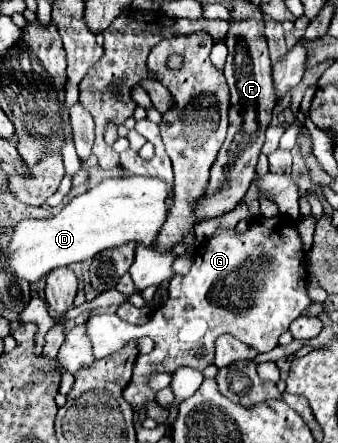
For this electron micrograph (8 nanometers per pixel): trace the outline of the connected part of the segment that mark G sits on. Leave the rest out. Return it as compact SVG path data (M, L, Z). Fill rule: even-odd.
M259 216L253 220L253 224L245 232L237 232L237 228L217 228L215 234L201 244L195 254L193 254L193 266L189 274L181 278L173 278L169 282L169 300L163 304L159 310L163 318L149 320L143 326L129 326L125 320L115 316L113 312L91 312L89 314L89 324L87 324L87 334L93 344L93 356L103 358L111 354L113 350L125 346L125 342L141 336L151 336L155 340L155 350L139 356L137 364L133 368L133 380L125 388L123 396L129 404L143 408L147 406L147 400L155 400L155 392L147 386L147 376L153 372L175 372L179 366L193 366L203 370L213 362L213 348L215 340L219 334L233 334L237 340L245 342L249 348L255 348L257 352L269 352L273 350L279 342L279 336L289 328L289 324L299 318L311 304L313 300L309 298L307 292L307 260L301 244L301 236L297 232L297 226L285 218L285 216L275 216L275 218L263 218Z

